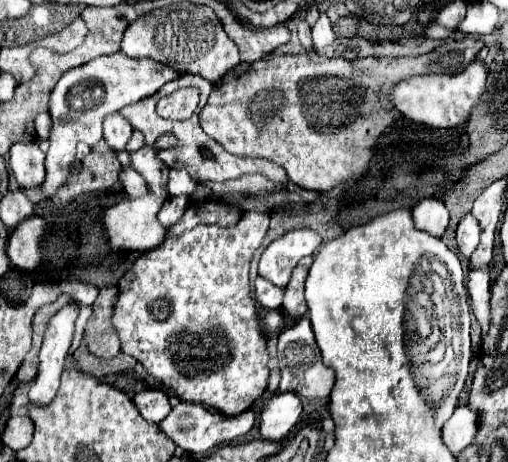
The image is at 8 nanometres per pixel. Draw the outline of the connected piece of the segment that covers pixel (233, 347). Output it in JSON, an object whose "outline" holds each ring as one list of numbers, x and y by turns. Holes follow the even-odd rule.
{"outline":[[245,213,237,225,225,227,225,229,215,227,215,225,197,225,191,231,185,231,179,237,165,237,165,241,159,247,155,247,151,251,145,251,119,281,119,297,117,297,117,303,113,307,111,325,113,325,113,329,117,331,119,339,121,339,121,351,125,355,135,357,139,363,143,363,147,373,153,375,155,379,159,379,165,387,169,387,169,391,173,395,177,395,181,401,193,401,193,403,213,407,221,415,239,415,239,413,245,413,267,389,267,379,269,379,267,337,263,335,263,321,261,321,261,315,259,315,259,309,257,309,255,301,251,299,251,289,249,289,249,263,253,259,255,249,261,247,261,241,263,241,263,237,267,233,267,227,269,227,269,215,263,215,263,213],[219,335,227,341,227,351,229,351,227,361,225,361,223,355,215,357,213,351,209,351,213,341]]}

